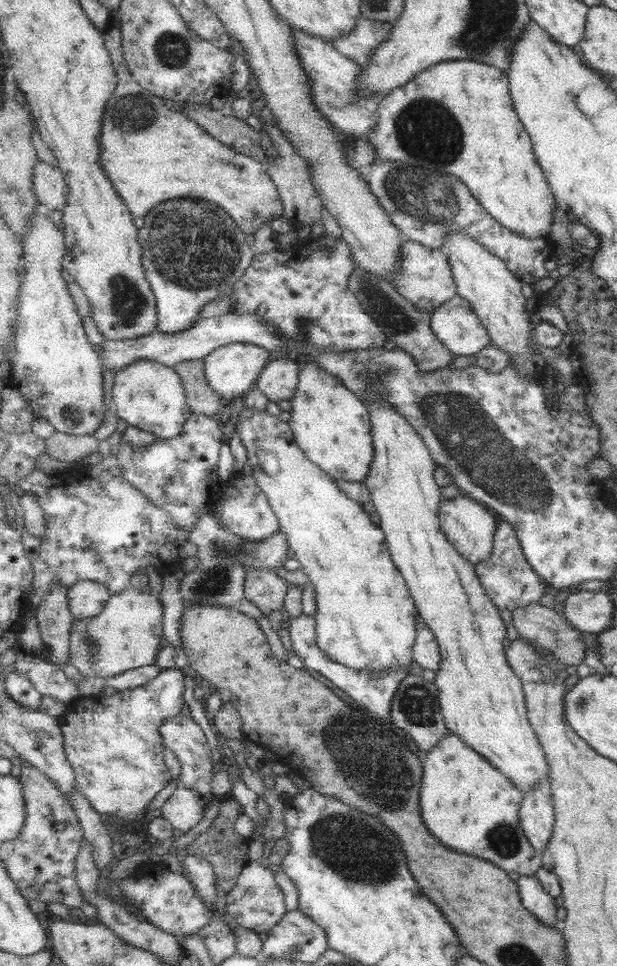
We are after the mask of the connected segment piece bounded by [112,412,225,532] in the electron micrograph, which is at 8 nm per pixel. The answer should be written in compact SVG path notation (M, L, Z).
M194 412L178 438L158 438L154 444L138 448L124 439L124 433L120 449L112 457L124 469L122 476L173 514L183 531L192 532L202 517L216 513L218 504L222 503L218 490L223 480L218 469L225 440L220 423L216 416Z

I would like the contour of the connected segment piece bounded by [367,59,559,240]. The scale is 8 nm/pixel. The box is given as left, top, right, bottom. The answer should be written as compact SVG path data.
M464 59L444 61L423 70L401 90L389 90L380 99L380 124L367 140L377 151L376 159L402 160L459 177L494 218L524 238L550 236L558 199L536 155L532 135L516 111L509 73L500 67Z

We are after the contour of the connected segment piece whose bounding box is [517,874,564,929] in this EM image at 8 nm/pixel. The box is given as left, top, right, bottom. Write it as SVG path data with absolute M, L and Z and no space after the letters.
M525 874L517 876L523 903L542 922L548 926L563 929L563 924L558 920L558 906L556 897L552 896L537 878L536 874Z

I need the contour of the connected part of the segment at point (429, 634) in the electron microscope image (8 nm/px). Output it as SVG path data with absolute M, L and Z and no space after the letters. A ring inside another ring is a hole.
M421 616L416 618L416 628L418 628L418 638L416 638L415 662L420 664L422 669L440 673L443 662L439 640Z

